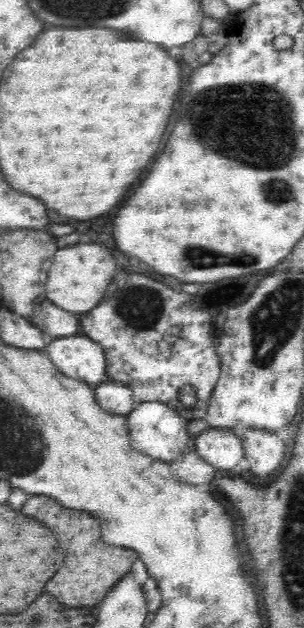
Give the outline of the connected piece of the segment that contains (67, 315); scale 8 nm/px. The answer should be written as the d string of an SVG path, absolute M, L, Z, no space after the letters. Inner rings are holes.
M45 299L37 306L33 319L44 324L43 328L46 329L47 336L59 339L63 336L75 336L79 332L78 317Z

